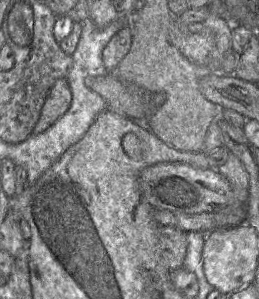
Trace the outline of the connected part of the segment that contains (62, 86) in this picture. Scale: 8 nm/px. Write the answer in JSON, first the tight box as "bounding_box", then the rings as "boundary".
{"bounding_box":[32,79,72,134],"boundary":[[[58,79],[50,90],[32,134],[40,134],[50,128],[69,109],[72,93],[66,79]]]}

